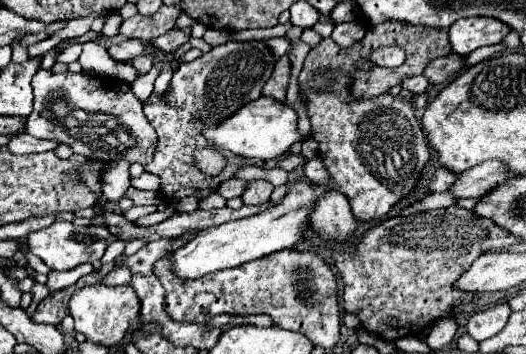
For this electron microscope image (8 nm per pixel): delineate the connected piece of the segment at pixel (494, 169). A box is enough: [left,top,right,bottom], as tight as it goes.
[450,160,510,198]

